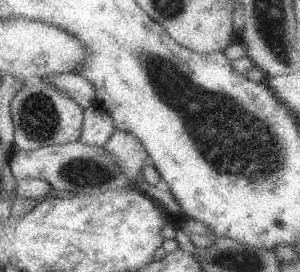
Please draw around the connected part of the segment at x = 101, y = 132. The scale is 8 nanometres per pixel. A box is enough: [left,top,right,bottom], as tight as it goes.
[79,103,115,147]

